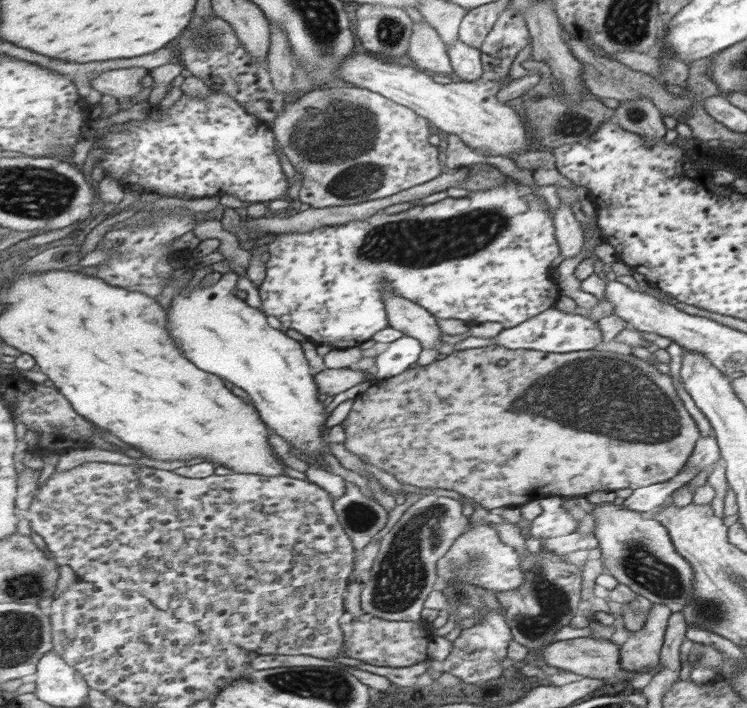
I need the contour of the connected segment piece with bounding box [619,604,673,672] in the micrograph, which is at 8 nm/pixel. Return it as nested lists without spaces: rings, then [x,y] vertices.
[[[654,604],[643,629],[630,632],[626,642],[619,648],[620,664],[624,670],[648,672],[651,666],[660,663],[660,651],[672,612],[665,604]]]

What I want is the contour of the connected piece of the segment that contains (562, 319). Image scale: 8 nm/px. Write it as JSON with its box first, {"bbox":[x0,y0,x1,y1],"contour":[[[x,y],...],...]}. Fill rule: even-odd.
{"bbox":[491,309,603,354],"contour":[[[558,309],[545,310],[531,321],[514,328],[502,330],[498,336],[491,338],[493,344],[508,348],[508,350],[538,350],[538,352],[550,352],[563,354],[566,352],[578,352],[580,350],[594,350],[600,348],[603,334],[594,320],[571,313],[564,313]]]}

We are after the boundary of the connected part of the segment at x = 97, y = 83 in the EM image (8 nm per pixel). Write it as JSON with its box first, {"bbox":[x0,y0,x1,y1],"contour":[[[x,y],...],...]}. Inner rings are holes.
{"bbox":[91,67,150,100],"contour":[[[144,67],[120,68],[100,74],[91,85],[99,94],[133,100],[144,92],[146,87],[142,80],[149,73],[150,70]]]}

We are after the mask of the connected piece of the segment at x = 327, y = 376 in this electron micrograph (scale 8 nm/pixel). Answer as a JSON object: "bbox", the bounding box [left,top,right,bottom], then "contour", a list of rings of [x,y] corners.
{"bbox":[314,368,368,396],"contour":[[[350,368],[326,369],[316,372],[314,377],[319,383],[321,393],[329,396],[338,396],[338,394],[350,390],[352,386],[368,380],[364,372],[350,370]]]}

